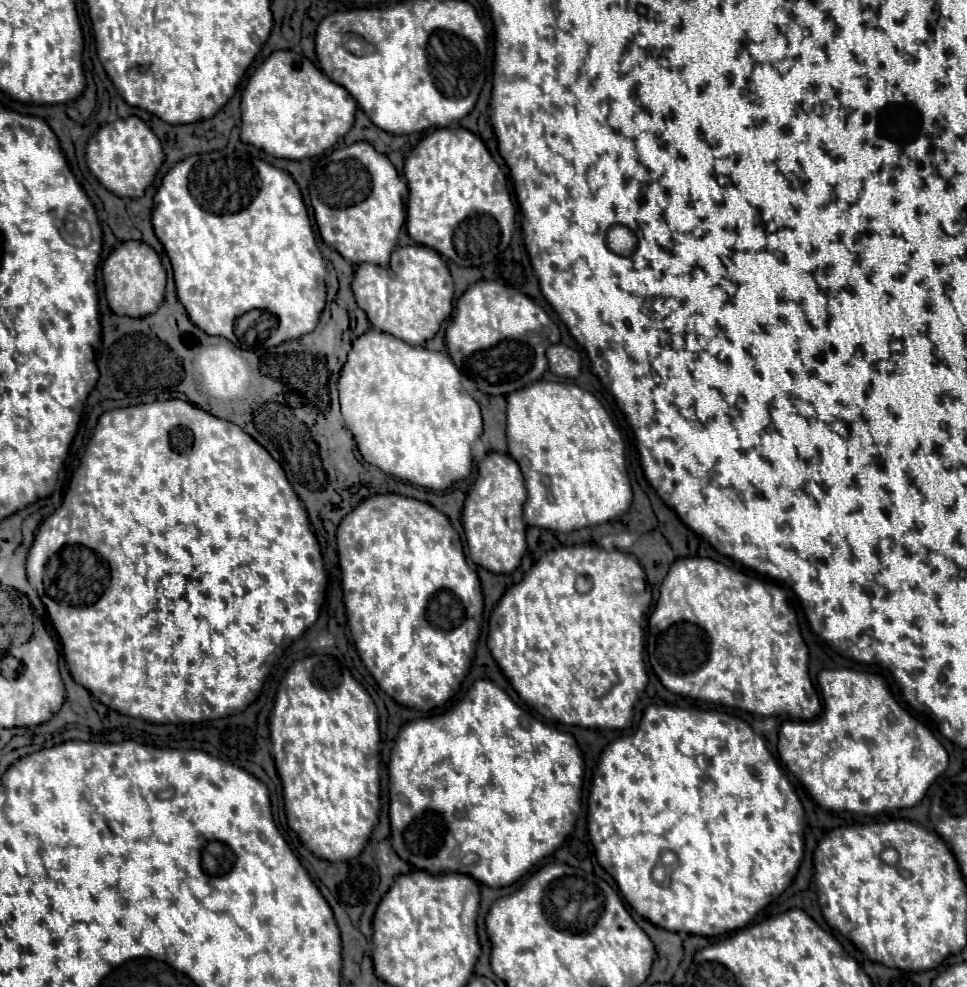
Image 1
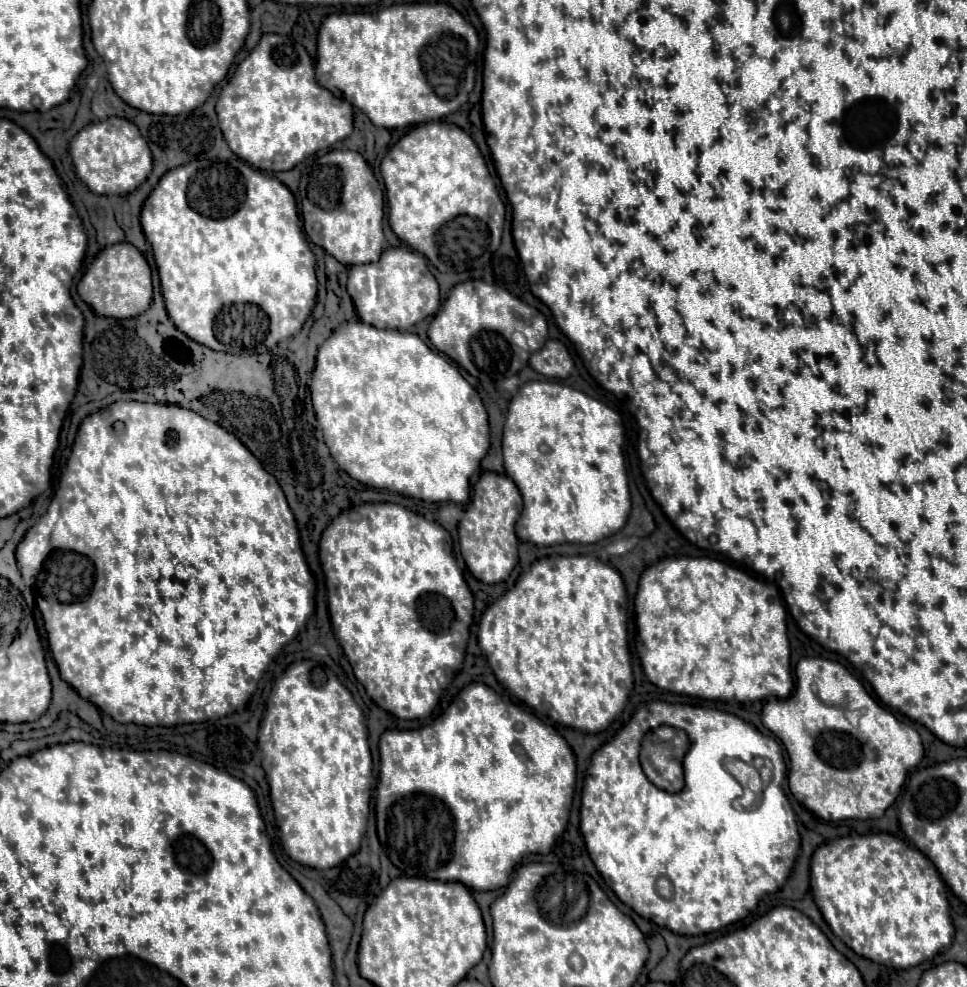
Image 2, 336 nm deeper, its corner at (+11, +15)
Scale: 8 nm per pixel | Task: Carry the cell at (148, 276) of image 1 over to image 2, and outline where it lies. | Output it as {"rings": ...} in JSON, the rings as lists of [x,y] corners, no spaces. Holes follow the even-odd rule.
{"rings":[[[115,243],[105,247],[89,265],[77,285],[79,297],[91,305],[99,315],[113,319],[131,319],[147,311],[153,299],[151,269],[141,251],[131,243]]]}

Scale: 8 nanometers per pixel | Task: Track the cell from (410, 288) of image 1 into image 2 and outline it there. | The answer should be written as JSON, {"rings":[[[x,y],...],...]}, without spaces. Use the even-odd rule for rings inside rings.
{"rings":[[[389,247],[377,263],[349,267],[347,293],[355,303],[359,319],[377,329],[405,331],[439,309],[437,281],[429,273],[425,257],[409,247]]]}

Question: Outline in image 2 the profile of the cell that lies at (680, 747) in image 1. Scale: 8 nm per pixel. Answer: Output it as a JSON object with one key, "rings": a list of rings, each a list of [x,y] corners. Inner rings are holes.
{"rings":[[[653,701],[638,706],[621,731],[593,753],[583,795],[581,795],[580,831],[589,857],[593,859],[603,881],[613,893],[631,907],[643,919],[667,927],[679,935],[703,935],[719,931],[757,907],[761,895],[773,893],[783,887],[799,851],[799,831],[795,813],[783,793],[785,763],[779,743],[759,733],[753,725],[745,723],[737,715],[712,708],[693,705],[673,705],[665,701]],[[657,725],[671,725],[685,729],[691,741],[691,749],[685,755],[685,787],[677,793],[655,787],[641,769],[639,743],[647,729]],[[769,757],[773,763],[773,781],[763,791],[763,801],[753,811],[737,811],[731,801],[741,795],[739,783],[721,781],[721,767],[725,759]],[[667,875],[675,885],[671,899],[663,899],[657,889],[657,877]]]}

